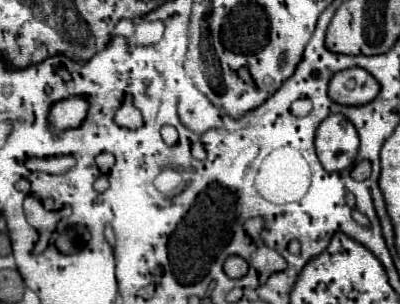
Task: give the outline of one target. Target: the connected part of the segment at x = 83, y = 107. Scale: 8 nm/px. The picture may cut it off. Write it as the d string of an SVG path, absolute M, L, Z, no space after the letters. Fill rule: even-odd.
M71 97L55 103L49 113L49 121L55 131L63 131L69 127L79 127L87 115L87 101L85 97Z

